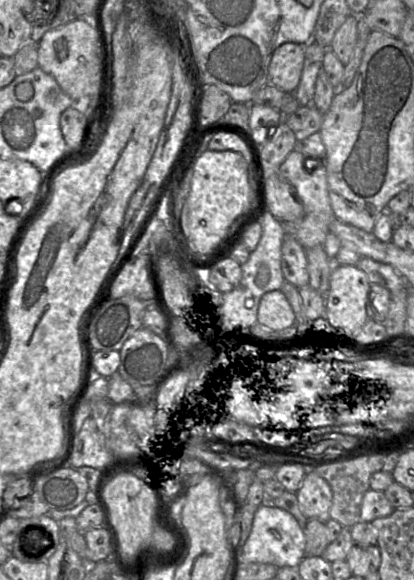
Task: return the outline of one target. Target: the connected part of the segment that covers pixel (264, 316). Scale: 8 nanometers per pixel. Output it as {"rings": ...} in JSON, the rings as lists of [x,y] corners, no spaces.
{"rings":[[[280,290],[265,293],[260,299],[257,323],[273,330],[283,331],[295,324],[295,314]]]}

